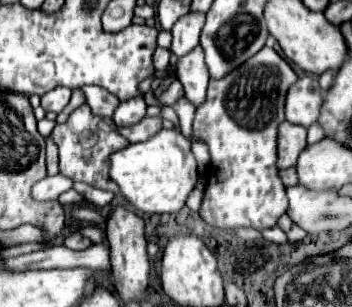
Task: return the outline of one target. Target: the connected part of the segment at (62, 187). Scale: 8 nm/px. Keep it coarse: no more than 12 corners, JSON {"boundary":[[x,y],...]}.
{"boundary":[[64,175],[44,177],[32,189],[34,199],[50,201],[72,187]]}

